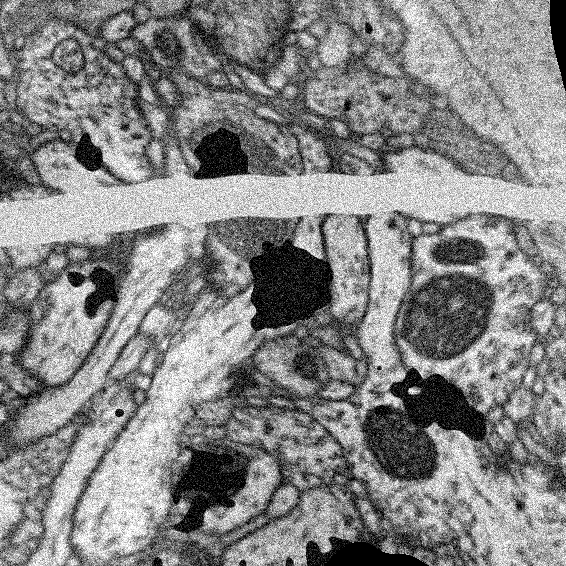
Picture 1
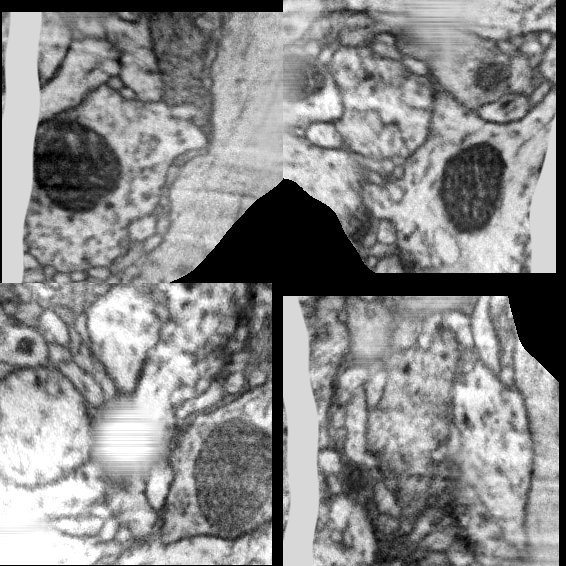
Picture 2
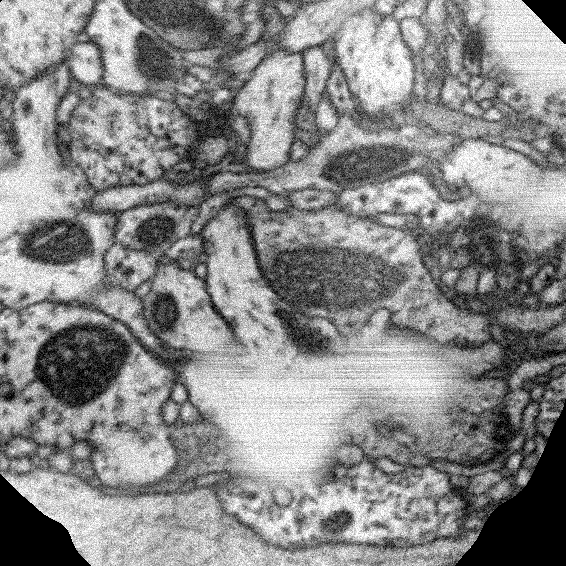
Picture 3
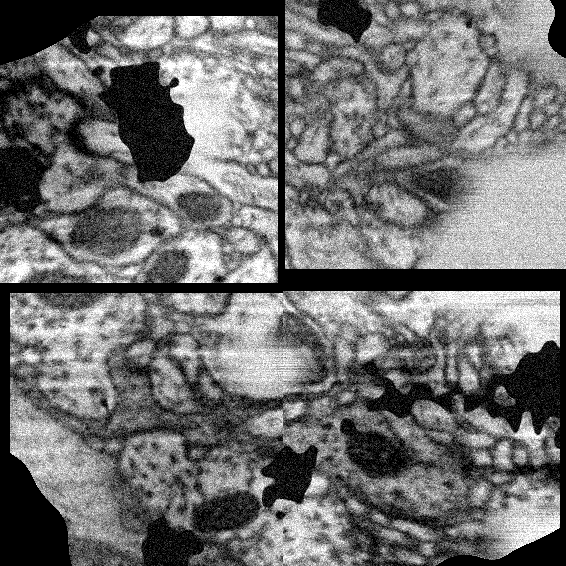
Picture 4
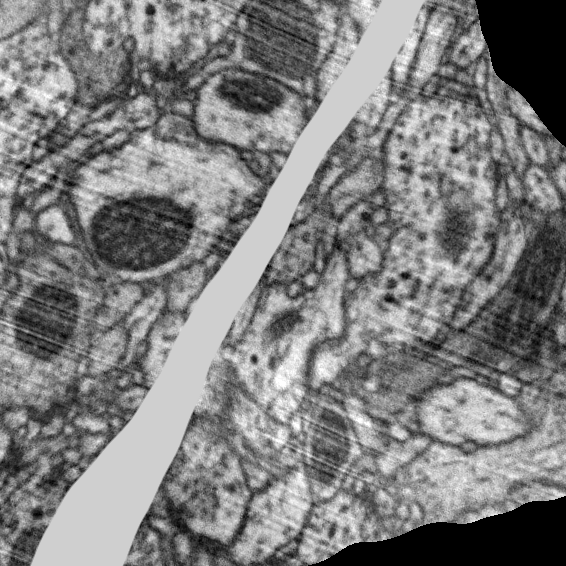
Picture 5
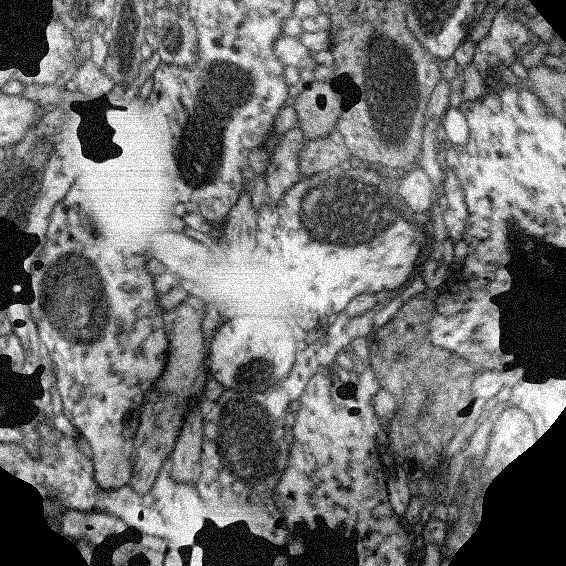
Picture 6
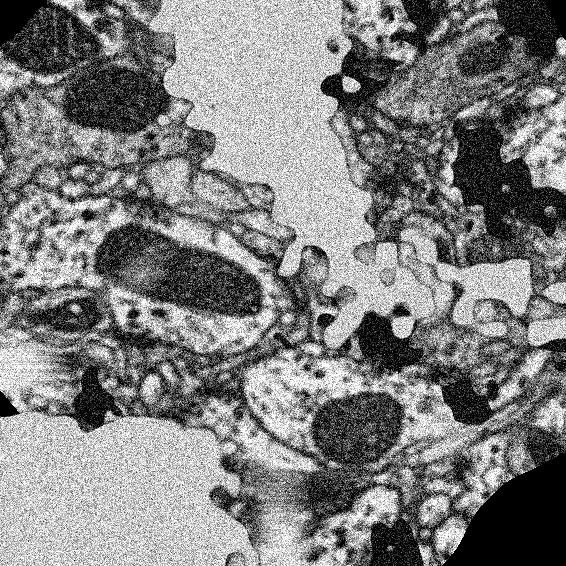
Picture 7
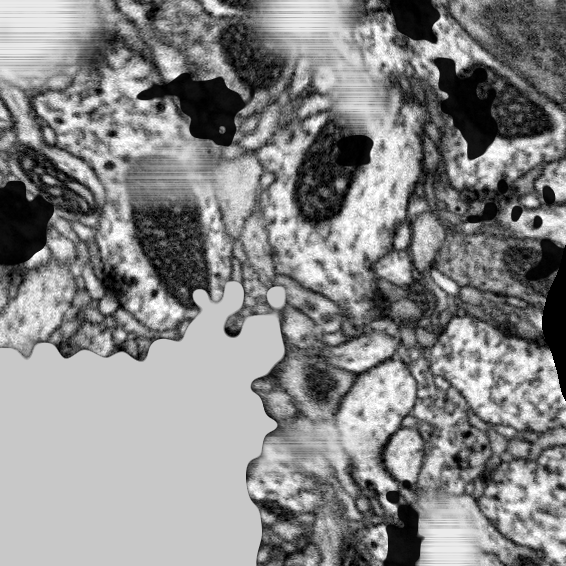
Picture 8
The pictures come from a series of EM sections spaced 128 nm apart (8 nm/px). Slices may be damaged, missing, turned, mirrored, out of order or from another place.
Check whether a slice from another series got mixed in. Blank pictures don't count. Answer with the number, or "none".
none

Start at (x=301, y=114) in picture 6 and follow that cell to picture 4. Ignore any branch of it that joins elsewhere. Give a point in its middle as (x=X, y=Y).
(x=428, y=411)

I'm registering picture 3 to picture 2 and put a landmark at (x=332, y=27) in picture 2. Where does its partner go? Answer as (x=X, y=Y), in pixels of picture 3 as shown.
(x=204, y=117)

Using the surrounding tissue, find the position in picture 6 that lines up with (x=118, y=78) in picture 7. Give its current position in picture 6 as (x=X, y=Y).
(x=407, y=77)

